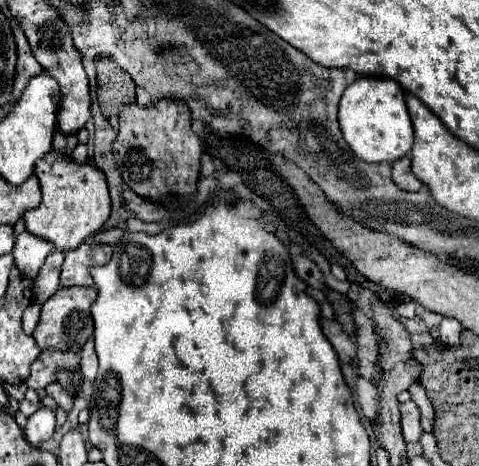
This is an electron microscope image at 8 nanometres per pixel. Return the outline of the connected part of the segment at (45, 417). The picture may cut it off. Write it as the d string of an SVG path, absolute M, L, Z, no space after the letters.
M41 407L37 409L25 427L25 439L37 447L39 443L51 439L51 435L55 433L55 413L49 407Z

